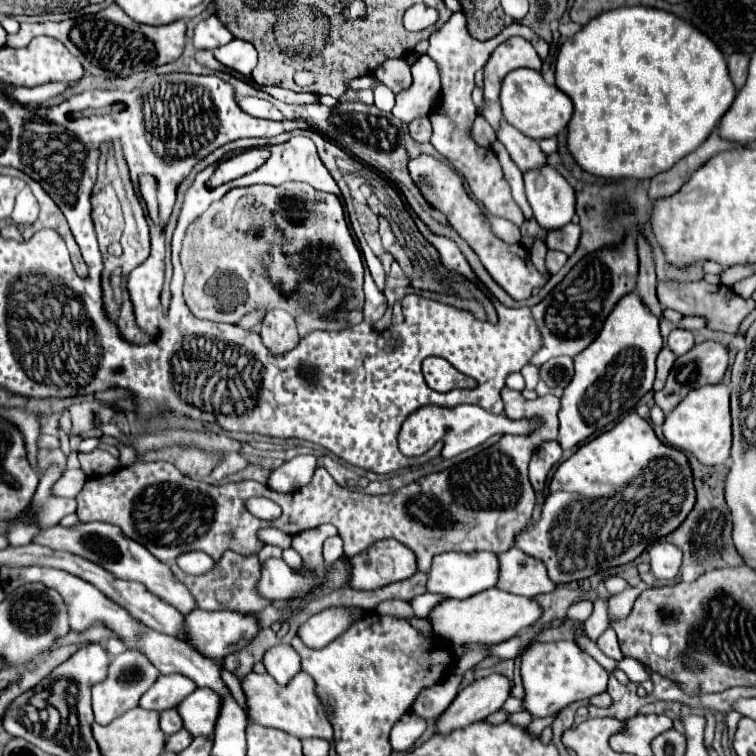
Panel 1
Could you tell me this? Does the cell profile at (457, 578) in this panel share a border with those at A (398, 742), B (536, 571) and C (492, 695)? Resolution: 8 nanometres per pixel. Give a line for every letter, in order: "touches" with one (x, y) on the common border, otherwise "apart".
A: apart
B: touches (498, 570)
C: apart

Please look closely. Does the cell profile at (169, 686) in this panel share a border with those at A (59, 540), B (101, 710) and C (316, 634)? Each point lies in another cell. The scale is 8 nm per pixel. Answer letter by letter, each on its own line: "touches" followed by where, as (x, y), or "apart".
A: apart
B: touches (149, 689)
C: apart

